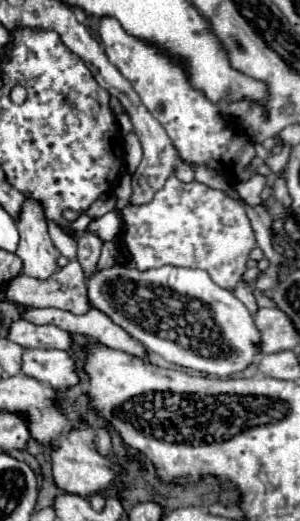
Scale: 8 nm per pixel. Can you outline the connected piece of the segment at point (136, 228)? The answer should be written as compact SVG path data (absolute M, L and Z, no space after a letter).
M176 176L168 178L166 186L150 204L128 204L122 210L122 216L122 240L132 254L128 266L138 270L158 268L164 264L200 268L226 290L232 290L242 280L248 254L256 246L254 230L238 200L232 200L224 192L212 190L200 182L184 184Z

